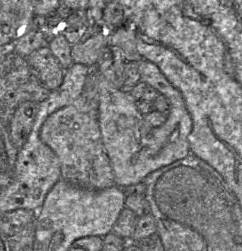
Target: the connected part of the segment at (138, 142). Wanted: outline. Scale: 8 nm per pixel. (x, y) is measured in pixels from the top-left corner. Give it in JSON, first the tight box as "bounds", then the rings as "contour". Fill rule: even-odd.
{"bounds":[99,59,193,188],"contour":[[[140,59],[137,67],[141,82],[164,95],[170,102],[171,111],[162,126],[150,126],[128,91],[115,88],[111,82],[99,74],[100,132],[113,169],[115,184],[120,188],[141,183],[150,173],[184,159],[190,154],[188,136],[192,131],[193,123],[182,94],[167,80],[156,64]]]}

